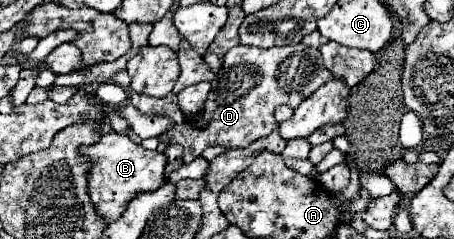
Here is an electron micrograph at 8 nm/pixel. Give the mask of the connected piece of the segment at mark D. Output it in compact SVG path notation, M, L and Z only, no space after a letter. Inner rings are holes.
M302 42L294 46L272 46L272 48L254 48L254 46L236 46L226 52L222 68L212 80L212 90L204 104L200 116L184 116L178 108L176 94L164 98L150 98L144 94L130 94L130 102L146 114L166 116L176 122L176 128L160 136L160 148L170 144L180 144L184 148L184 162L194 160L208 146L224 148L244 148L258 138L268 136L276 128L274 110L280 104L298 106L306 100L318 86L326 84L332 78L330 70L322 64L318 48L306 48Z

